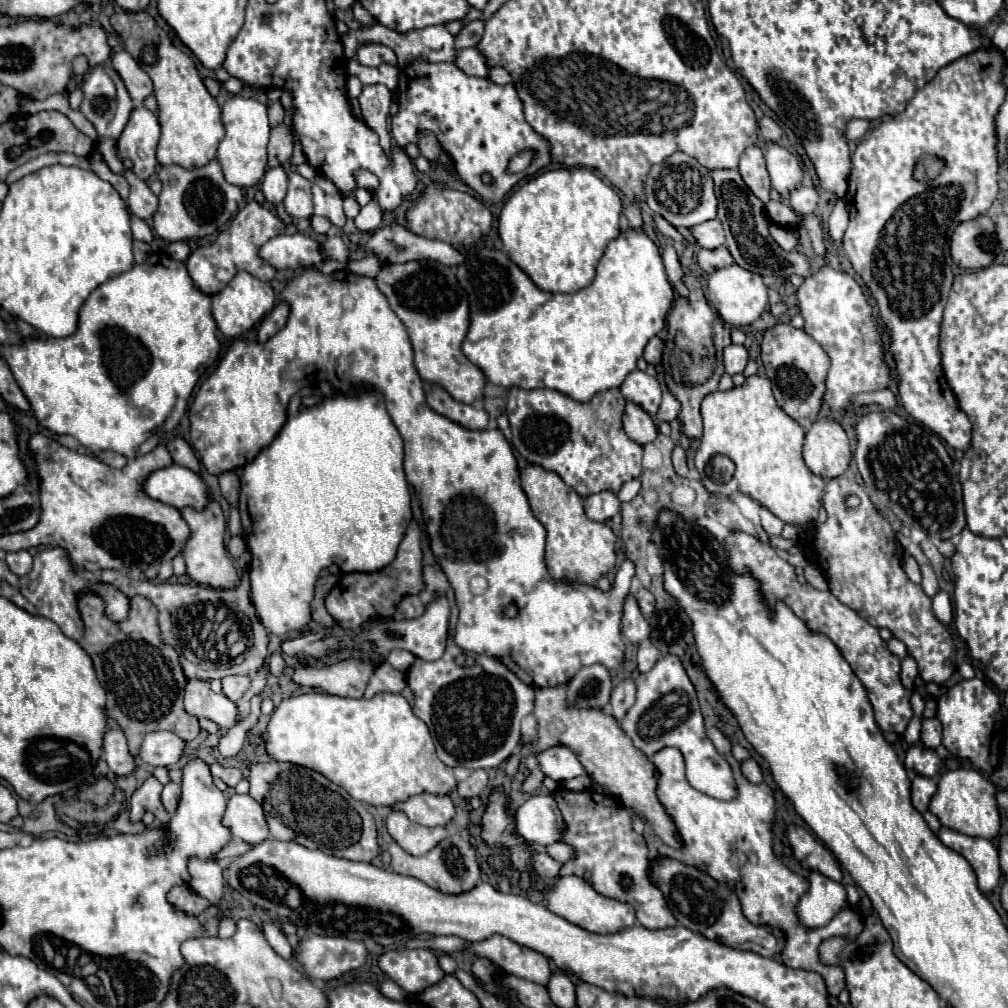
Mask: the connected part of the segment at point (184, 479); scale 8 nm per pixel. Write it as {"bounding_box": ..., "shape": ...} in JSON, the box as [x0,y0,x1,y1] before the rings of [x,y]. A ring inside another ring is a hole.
{"bounding_box":[142,463,208,509],"shape":[[[176,463],[152,471],[142,483],[142,491],[148,497],[168,503],[176,509],[202,509],[208,503],[208,485],[202,481],[202,477]]]}

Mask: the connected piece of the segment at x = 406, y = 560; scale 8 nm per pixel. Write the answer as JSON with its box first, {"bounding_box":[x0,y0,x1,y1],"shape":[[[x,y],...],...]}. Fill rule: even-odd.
{"bounding_box":[326,521,422,629],"shape":[[[411,521],[406,529],[403,540],[398,547],[398,559],[376,573],[348,573],[344,579],[332,589],[332,593],[326,599],[326,609],[332,617],[340,621],[342,627],[360,629],[370,617],[374,615],[390,615],[396,609],[396,603],[410,593],[418,593],[422,583],[422,548],[421,531],[416,521]]]}

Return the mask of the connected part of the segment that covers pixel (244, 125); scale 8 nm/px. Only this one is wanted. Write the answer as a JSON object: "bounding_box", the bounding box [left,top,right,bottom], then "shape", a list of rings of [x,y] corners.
{"bounding_box":[216,95,270,189],"shape":[[[234,95],[222,105],[222,123],[226,137],[218,145],[216,159],[222,165],[226,181],[242,189],[256,185],[266,173],[266,145],[270,135],[266,105],[256,99]]]}

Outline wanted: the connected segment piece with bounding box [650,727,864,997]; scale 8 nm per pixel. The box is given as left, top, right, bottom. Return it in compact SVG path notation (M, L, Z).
M708 729L710 741L716 745L718 753L728 761L732 767L732 775L736 779L736 799L730 801L718 801L712 799L688 783L686 775L680 769L680 751L676 747L664 747L656 755L650 757L650 761L656 765L660 779L656 795L660 803L666 807L668 815L676 823L676 829L682 837L684 849L672 849L672 847L660 847L660 853L672 859L678 859L682 863L694 865L700 871L714 877L718 883L724 883L736 891L742 911L746 919L752 925L770 925L786 935L786 945L782 949L782 963L792 969L804 969L804 971L816 971L822 975L826 983L828 995L836 997L844 989L844 971L840 967L824 967L818 961L818 945L834 935L854 939L862 927L864 921L858 911L844 909L840 911L828 925L820 929L806 931L798 921L794 913L796 901L808 891L808 881L790 869L786 869L772 851L772 819L774 819L774 797L768 785L754 785L740 773L740 763L730 755L730 741L716 729Z

